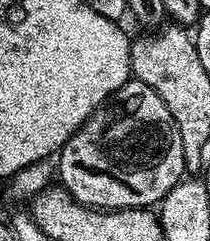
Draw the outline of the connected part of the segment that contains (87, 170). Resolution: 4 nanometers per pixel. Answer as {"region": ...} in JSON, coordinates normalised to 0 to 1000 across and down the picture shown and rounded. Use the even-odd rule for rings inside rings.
{"region":[[[643,324],[443,456],[424,498],[295,602],[271,668],[286,772],[405,859],[490,876],[724,863],[890,726],[833,485],[719,353]]]}

